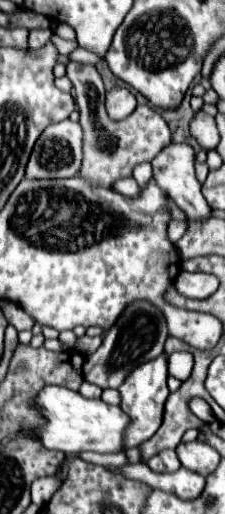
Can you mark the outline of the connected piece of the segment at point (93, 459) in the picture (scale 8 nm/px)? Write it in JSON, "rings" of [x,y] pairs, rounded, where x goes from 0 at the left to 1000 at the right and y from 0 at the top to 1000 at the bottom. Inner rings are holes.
{"rings":[[[400,877],[369,879],[369,883],[351,883],[369,895],[387,895],[387,899],[404,899],[413,903],[453,905],[480,911],[502,911],[516,907],[533,907],[547,903],[569,903],[564,891],[556,891],[551,877],[524,881],[493,883],[436,883]]]}

